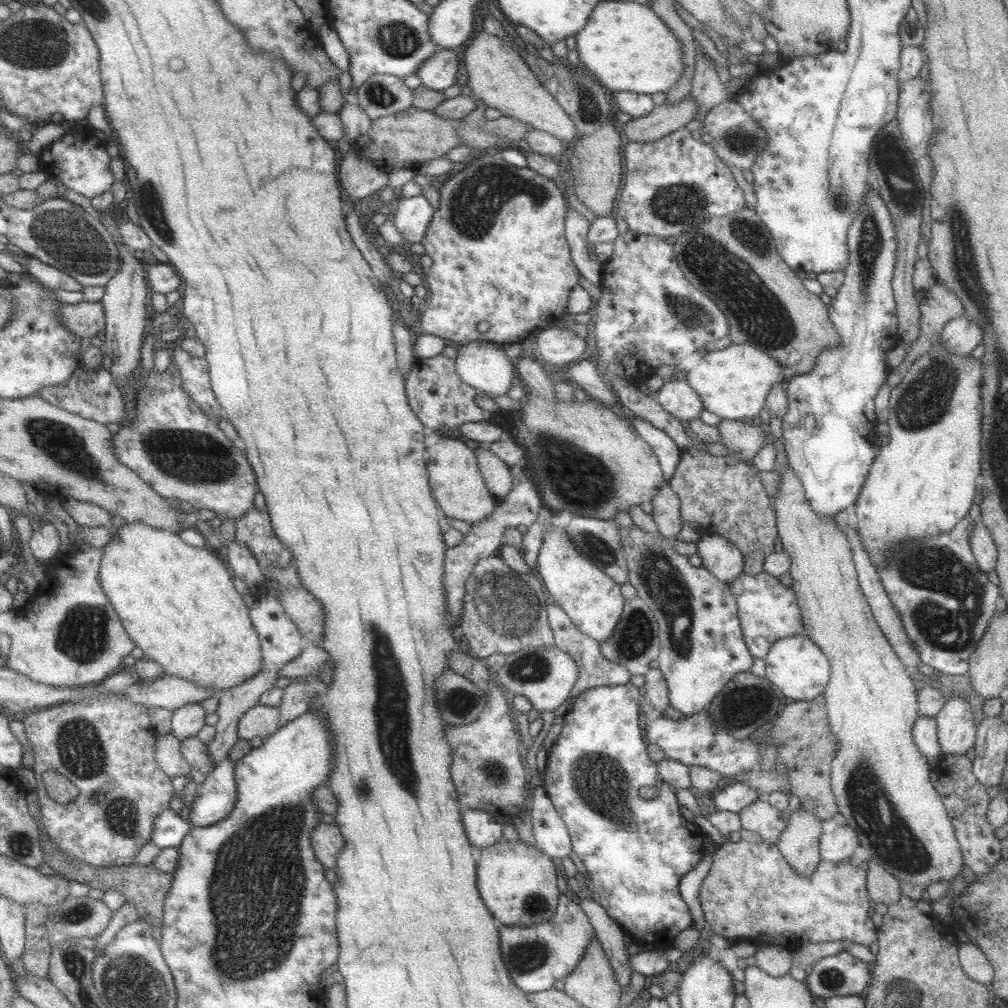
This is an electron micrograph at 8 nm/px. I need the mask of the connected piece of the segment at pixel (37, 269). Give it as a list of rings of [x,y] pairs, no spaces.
[[[27,256],[27,270],[47,288],[53,288],[55,291],[64,293],[66,291],[83,291],[84,285],[79,283],[73,276],[59,270],[59,268],[45,264],[45,262],[33,256]]]

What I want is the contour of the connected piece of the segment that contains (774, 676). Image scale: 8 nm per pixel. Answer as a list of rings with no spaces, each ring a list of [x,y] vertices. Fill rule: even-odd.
[[[805,633],[783,637],[772,642],[764,663],[764,676],[768,682],[781,690],[782,697],[791,698],[793,701],[811,701],[822,694],[830,675],[827,657]]]

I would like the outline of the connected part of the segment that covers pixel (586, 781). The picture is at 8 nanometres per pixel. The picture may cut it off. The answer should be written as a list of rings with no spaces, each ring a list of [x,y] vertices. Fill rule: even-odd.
[[[627,682],[623,685],[616,686],[595,686],[583,692],[574,702],[573,708],[565,715],[564,725],[561,736],[557,739],[553,749],[549,751],[549,763],[545,770],[544,780],[551,800],[554,802],[556,809],[559,811],[562,820],[566,823],[574,852],[581,858],[586,867],[585,884],[590,892],[590,897],[600,904],[605,912],[617,923],[625,928],[629,939],[636,943],[645,942],[651,949],[664,948],[672,944],[674,937],[682,930],[692,927],[692,918],[689,909],[678,891],[680,878],[691,870],[701,860],[704,855],[704,832],[691,822],[687,822],[679,813],[680,805],[675,799],[675,793],[671,791],[670,784],[667,784],[657,773],[657,766],[651,762],[643,750],[643,734],[639,728],[639,690]],[[643,786],[657,789],[657,794],[651,799],[643,799],[637,794],[637,790]]]

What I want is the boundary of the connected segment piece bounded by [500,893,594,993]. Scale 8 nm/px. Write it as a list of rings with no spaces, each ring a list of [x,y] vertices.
[[[561,893],[561,904],[549,920],[533,926],[505,925],[501,927],[500,933],[502,934],[502,955],[507,970],[526,993],[552,989],[557,980],[567,979],[579,966],[579,961],[587,950],[587,943],[594,937],[594,930],[589,924],[587,913],[581,908],[578,899],[569,898],[565,893]]]

